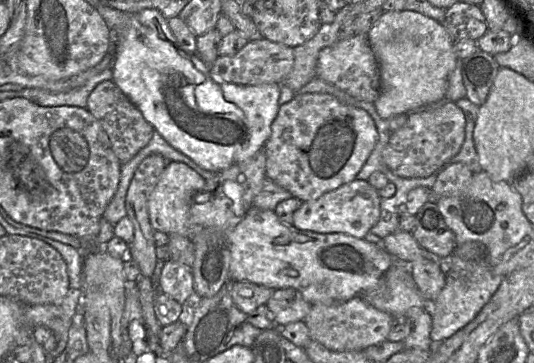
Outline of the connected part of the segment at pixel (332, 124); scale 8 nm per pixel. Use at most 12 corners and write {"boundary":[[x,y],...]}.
{"boundary":[[298,93],[263,148],[302,202],[356,179],[377,141],[364,109]]}

